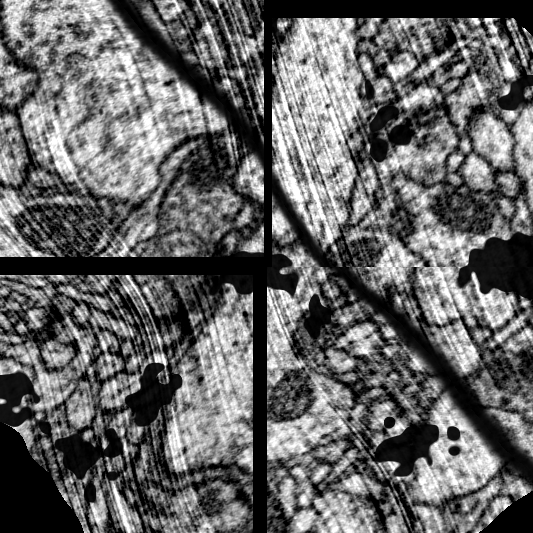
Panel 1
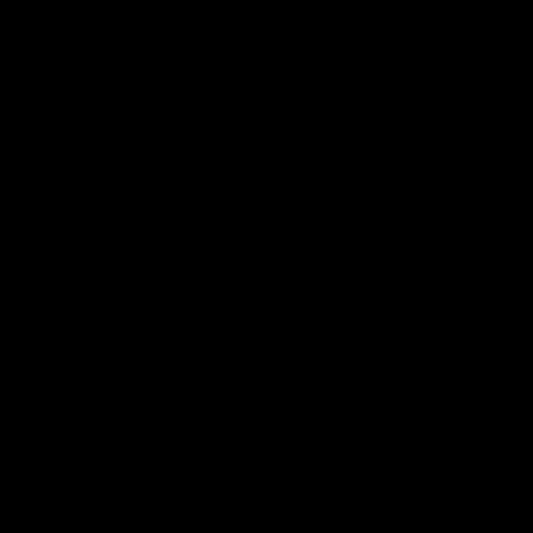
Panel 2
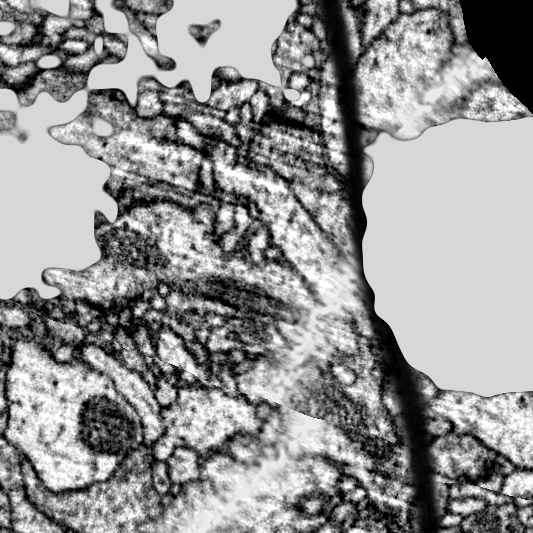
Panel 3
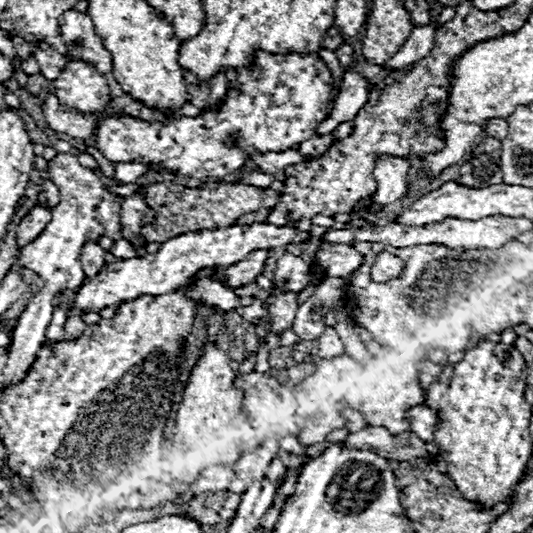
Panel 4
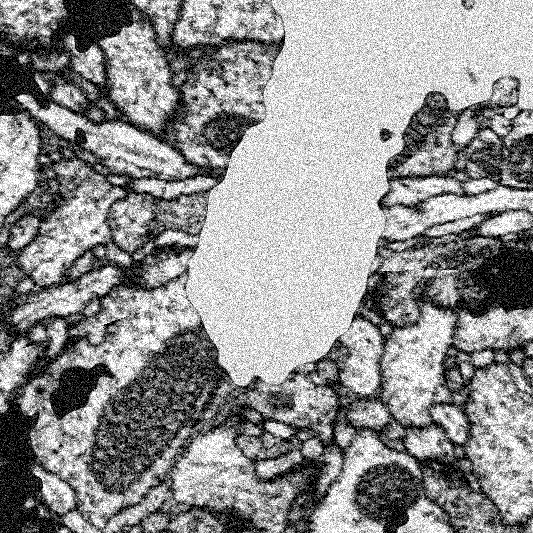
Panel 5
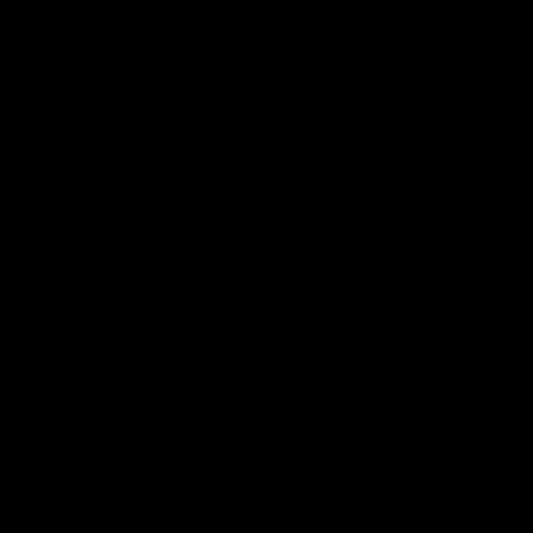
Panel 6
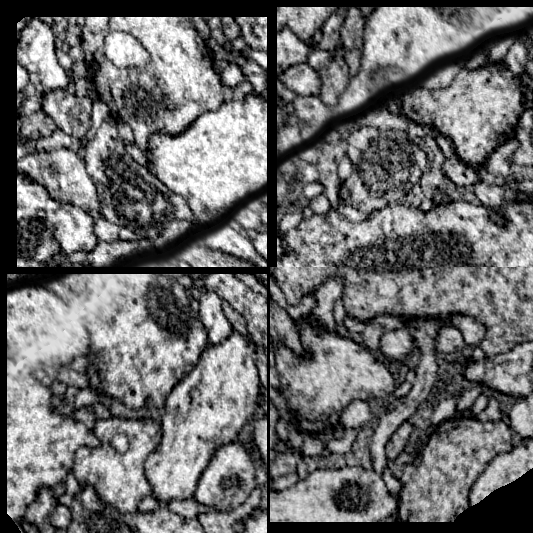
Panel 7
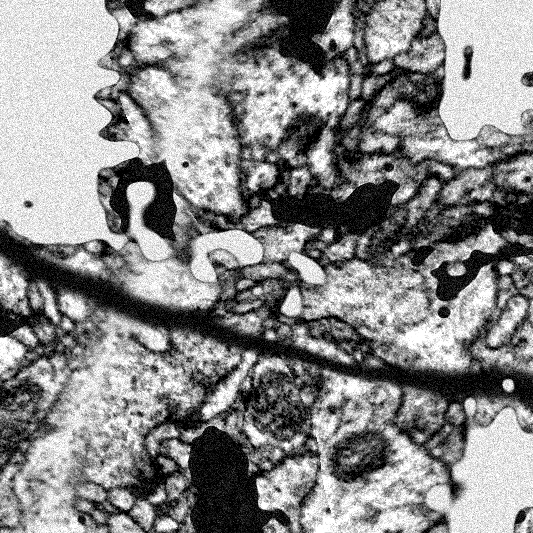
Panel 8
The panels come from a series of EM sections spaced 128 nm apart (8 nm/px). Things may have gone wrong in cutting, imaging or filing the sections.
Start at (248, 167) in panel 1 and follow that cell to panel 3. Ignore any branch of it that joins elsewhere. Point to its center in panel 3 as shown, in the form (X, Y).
(308, 253)

